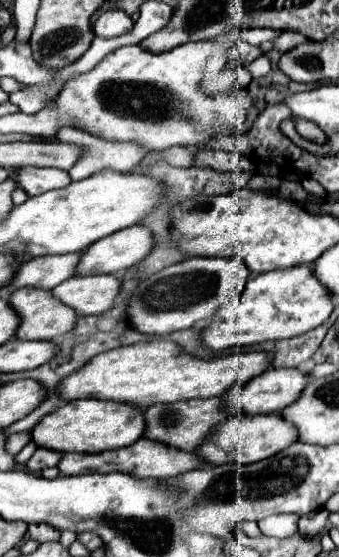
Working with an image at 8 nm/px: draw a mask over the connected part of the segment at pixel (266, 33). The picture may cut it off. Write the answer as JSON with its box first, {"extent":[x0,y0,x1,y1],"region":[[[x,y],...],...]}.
{"extent":[234,28,284,44],"region":[[[250,28],[250,30],[238,30],[234,34],[238,34],[238,38],[250,42],[250,44],[262,44],[262,42],[270,42],[274,38],[278,38],[284,30],[270,30],[270,28]]]}

